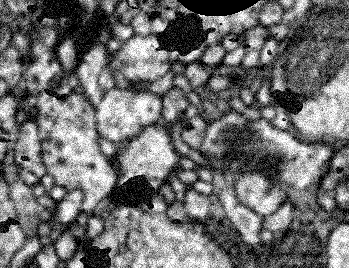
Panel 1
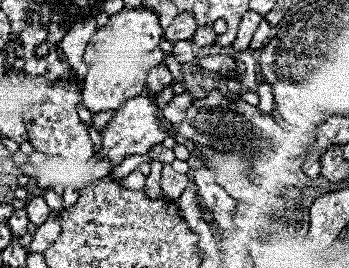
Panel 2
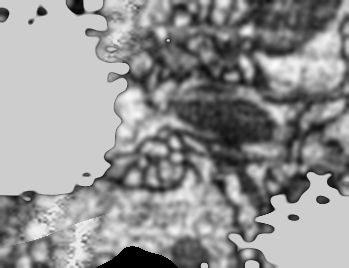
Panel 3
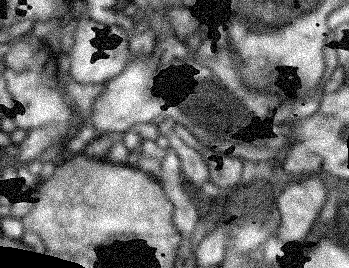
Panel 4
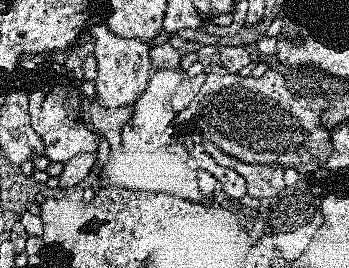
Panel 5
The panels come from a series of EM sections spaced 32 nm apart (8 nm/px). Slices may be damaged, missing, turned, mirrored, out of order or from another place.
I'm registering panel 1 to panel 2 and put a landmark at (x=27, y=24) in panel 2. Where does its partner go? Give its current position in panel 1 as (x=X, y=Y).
(x=38, y=58)

